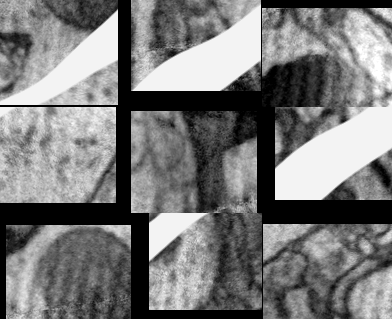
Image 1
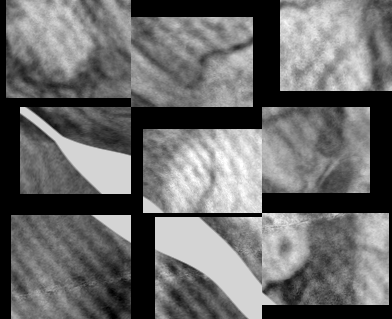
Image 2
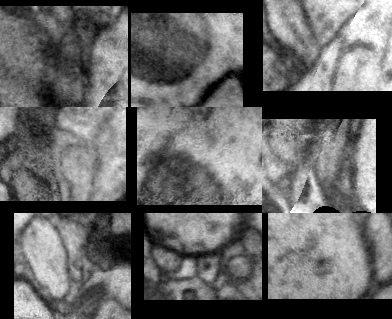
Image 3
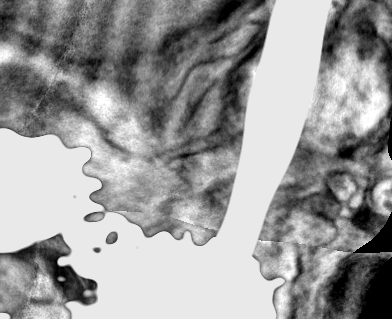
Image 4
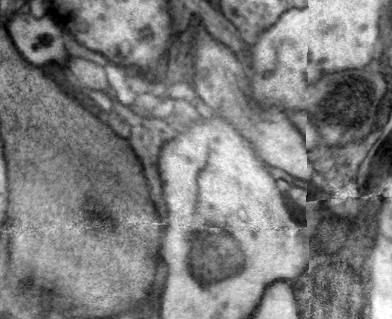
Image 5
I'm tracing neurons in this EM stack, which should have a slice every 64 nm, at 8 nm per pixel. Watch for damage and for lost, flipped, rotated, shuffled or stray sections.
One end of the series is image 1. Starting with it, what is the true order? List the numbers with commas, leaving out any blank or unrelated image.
1, 3, 2, 4, 5

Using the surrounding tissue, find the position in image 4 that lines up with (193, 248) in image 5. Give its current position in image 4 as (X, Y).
(26, 83)

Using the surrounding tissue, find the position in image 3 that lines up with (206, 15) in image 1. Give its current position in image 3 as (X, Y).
(279, 163)

